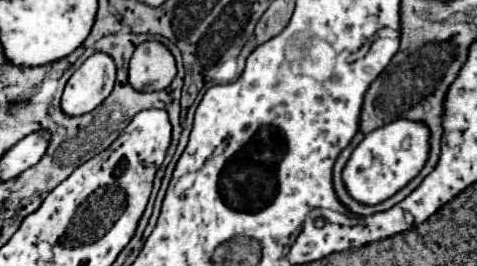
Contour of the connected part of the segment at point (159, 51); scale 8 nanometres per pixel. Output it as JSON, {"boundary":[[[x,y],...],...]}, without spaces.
{"boundary":[[[158,41],[138,45],[128,63],[128,85],[132,85],[136,91],[152,93],[166,89],[172,83],[174,75],[174,57]]]}

